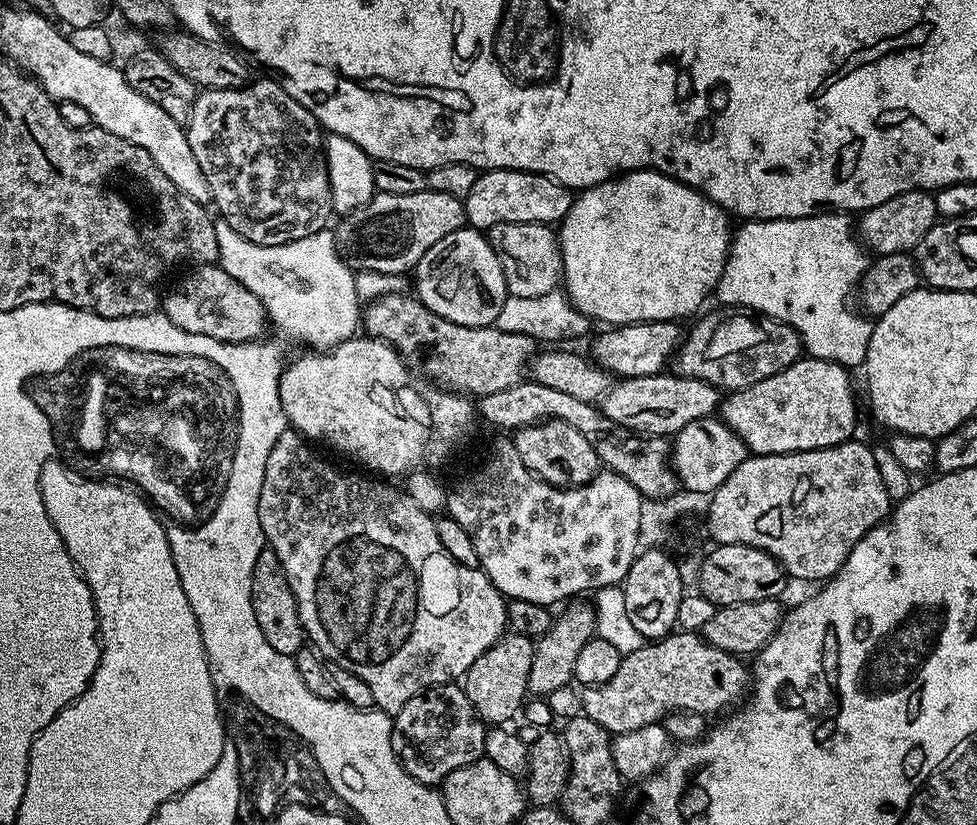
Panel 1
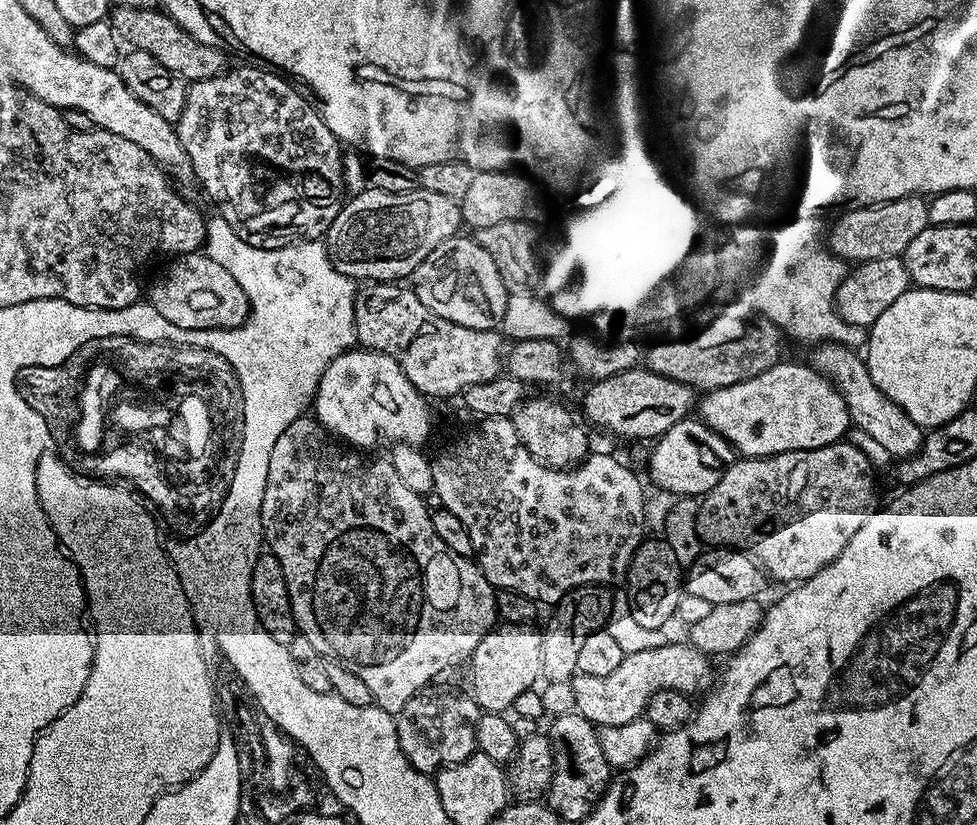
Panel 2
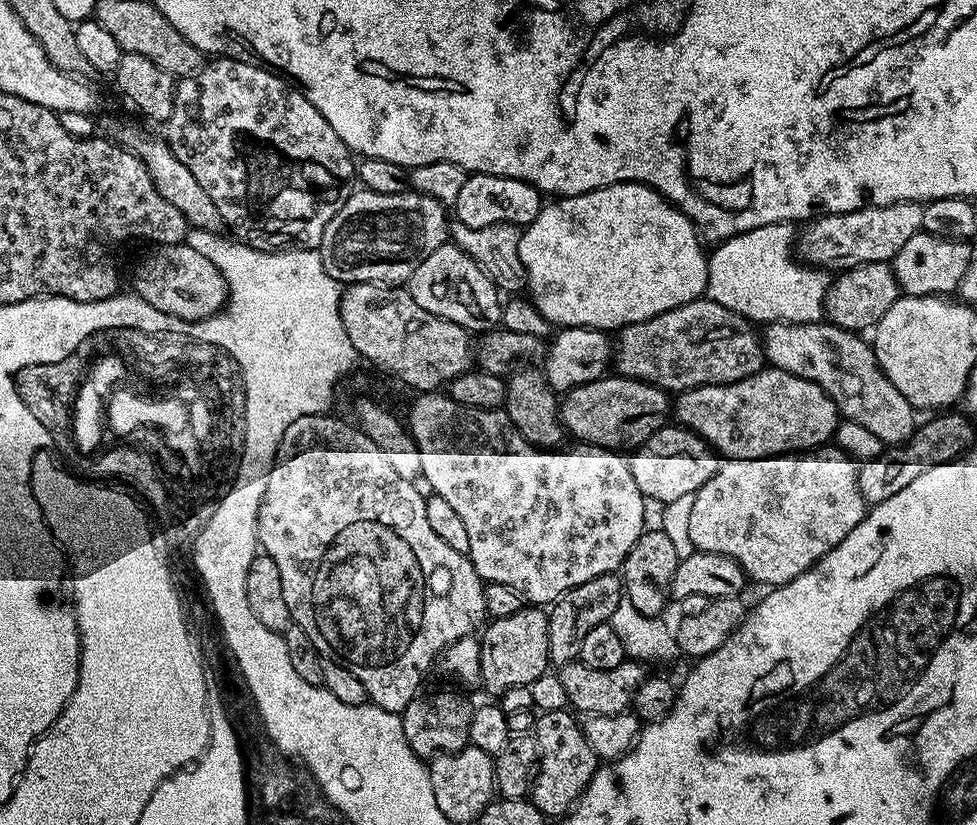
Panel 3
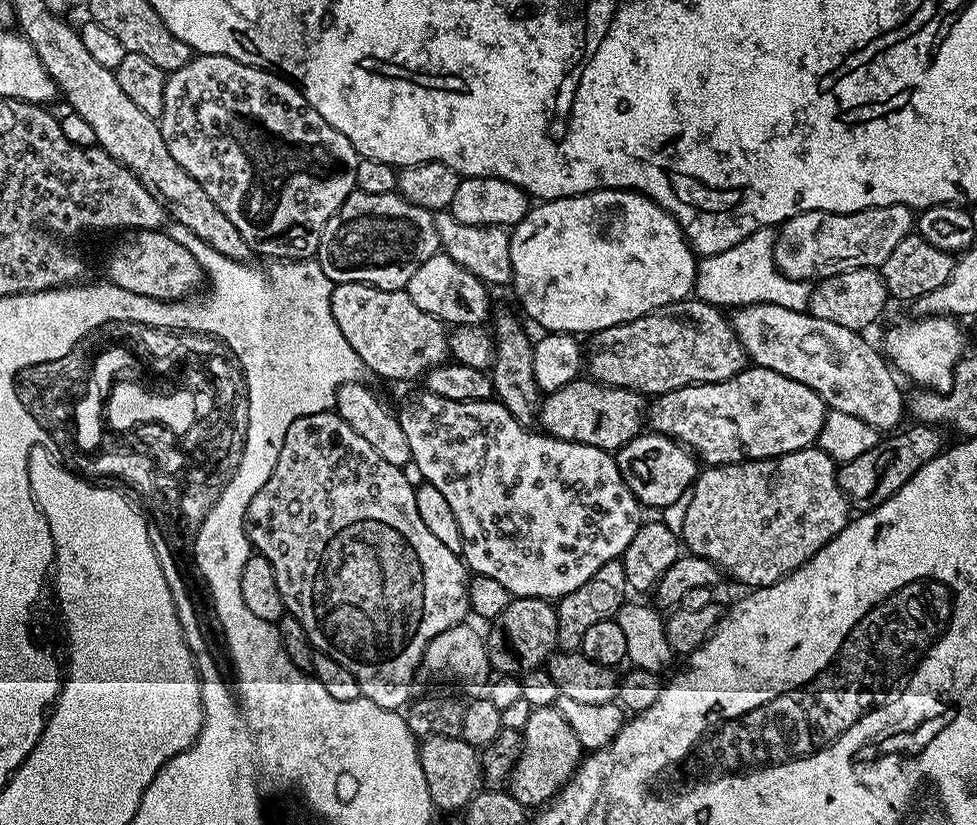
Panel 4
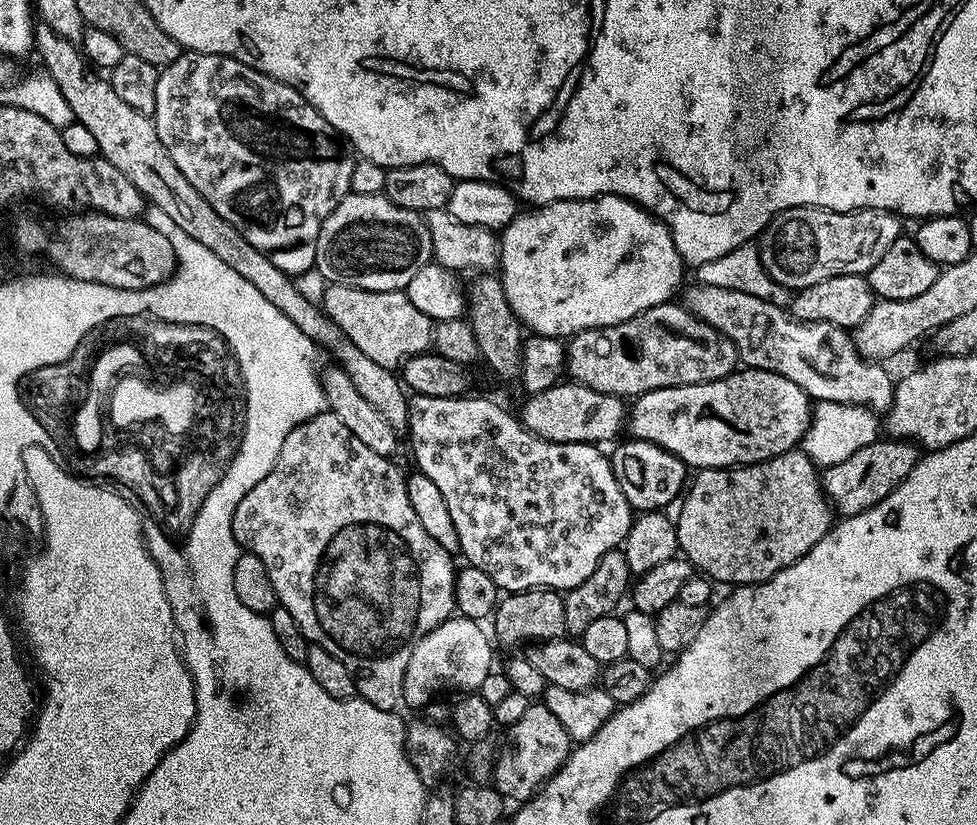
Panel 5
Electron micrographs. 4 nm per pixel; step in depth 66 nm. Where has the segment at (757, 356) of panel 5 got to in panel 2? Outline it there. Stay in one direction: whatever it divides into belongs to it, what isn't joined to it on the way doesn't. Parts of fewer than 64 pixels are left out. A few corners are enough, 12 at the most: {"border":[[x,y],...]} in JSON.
{"border":[[818,344],[810,363],[848,419],[897,461],[926,432],[870,378],[865,357]]}

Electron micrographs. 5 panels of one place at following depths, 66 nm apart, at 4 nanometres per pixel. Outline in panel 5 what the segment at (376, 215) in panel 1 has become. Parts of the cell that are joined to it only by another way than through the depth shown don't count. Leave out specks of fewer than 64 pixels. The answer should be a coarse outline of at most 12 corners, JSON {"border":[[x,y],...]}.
{"border":[[349,192],[322,222],[328,284],[398,292],[432,260],[421,213]]}

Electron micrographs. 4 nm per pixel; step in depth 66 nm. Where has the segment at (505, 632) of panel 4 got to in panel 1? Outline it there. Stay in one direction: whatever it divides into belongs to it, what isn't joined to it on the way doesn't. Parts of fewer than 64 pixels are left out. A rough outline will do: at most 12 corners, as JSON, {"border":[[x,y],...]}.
{"border":[[505,634],[462,687],[488,726],[517,719],[535,643]]}

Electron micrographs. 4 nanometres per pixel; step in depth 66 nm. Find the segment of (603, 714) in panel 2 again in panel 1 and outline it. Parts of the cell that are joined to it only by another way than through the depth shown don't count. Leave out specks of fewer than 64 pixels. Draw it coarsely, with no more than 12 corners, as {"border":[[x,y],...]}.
{"border":[[676,630],[585,687],[610,734],[743,705],[750,668]]}

